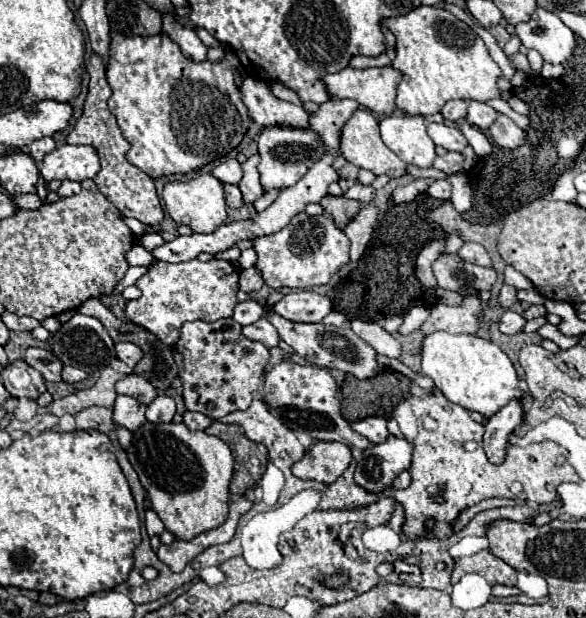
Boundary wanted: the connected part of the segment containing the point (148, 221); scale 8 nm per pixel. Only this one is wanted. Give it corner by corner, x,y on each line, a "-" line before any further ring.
93,55
89,59
87,73
89,73
91,81
89,81
89,93
87,93
87,99
85,99
85,105
83,105
83,113
77,119
75,127
71,129
71,133
67,135
65,141
69,145
91,145
91,147
95,147
97,155
99,155
99,161
101,161
101,169
99,169
99,173
95,175
93,181
99,187
99,191
121,211
121,215
133,217
133,219
139,219
145,225
157,227
163,221
161,201
157,197
153,179
125,159
129,143
121,135
121,131
117,127
117,121
115,121
115,117
111,115
111,111
107,107
107,99
111,97
111,89
109,89
107,79
105,79
105,63
99,55

